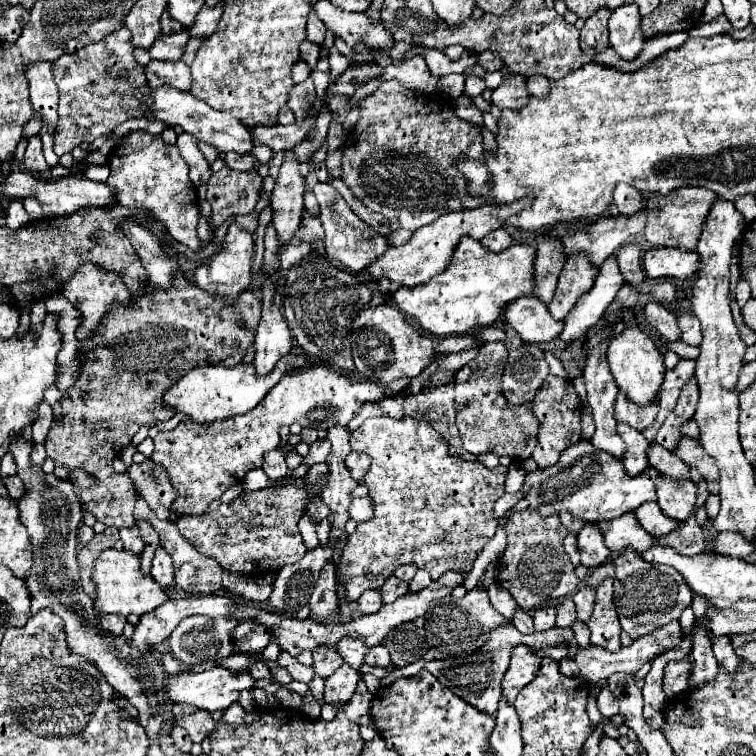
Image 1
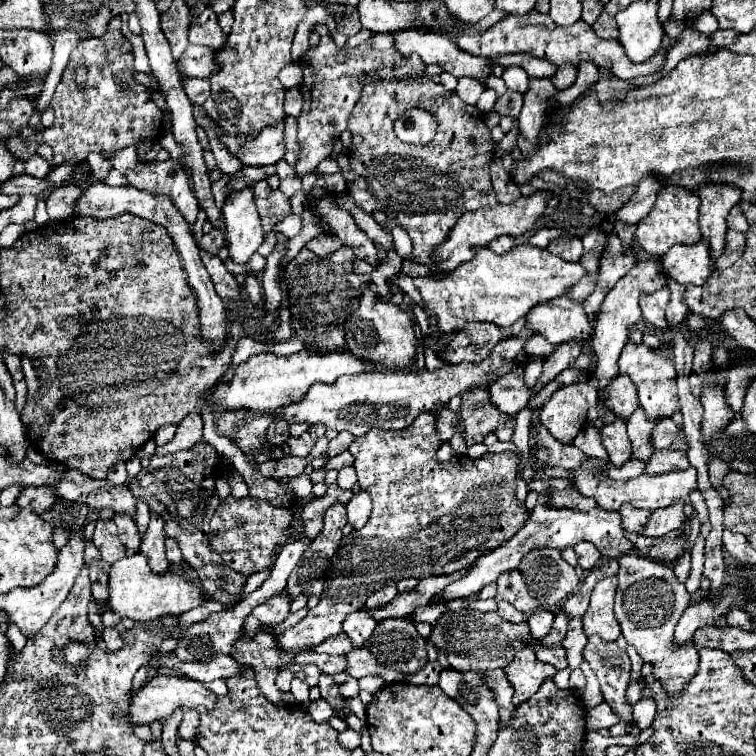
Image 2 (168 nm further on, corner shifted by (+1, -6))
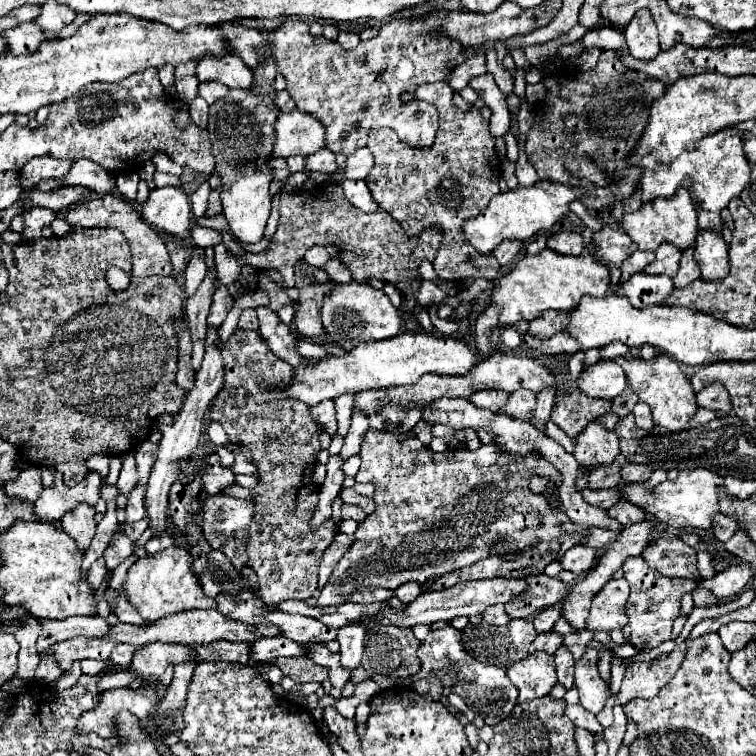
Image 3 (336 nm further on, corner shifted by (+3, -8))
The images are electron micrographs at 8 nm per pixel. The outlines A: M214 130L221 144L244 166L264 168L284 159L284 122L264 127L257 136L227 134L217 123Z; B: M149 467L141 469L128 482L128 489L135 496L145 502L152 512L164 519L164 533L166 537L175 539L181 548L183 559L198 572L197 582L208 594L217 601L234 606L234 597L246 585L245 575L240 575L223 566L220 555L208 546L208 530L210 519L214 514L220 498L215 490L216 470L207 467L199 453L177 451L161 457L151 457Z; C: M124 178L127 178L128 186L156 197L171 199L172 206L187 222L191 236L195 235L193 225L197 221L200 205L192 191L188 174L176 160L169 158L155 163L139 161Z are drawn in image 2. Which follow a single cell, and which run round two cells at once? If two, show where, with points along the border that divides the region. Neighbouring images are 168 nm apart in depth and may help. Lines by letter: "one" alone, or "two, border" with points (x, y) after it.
A: one
B: one
C: one

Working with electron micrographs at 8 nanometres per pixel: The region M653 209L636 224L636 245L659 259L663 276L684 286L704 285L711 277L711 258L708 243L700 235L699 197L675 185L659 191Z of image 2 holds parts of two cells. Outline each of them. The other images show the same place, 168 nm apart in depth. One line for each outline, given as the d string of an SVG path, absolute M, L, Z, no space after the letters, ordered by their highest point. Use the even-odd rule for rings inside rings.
M666 185L659 191L653 209L636 224L636 245L655 259L660 259L674 245L690 246L702 240L700 235L699 197L675 185Z
M699 240L694 245L674 245L659 259L663 276L684 286L704 285L711 277L708 243Z

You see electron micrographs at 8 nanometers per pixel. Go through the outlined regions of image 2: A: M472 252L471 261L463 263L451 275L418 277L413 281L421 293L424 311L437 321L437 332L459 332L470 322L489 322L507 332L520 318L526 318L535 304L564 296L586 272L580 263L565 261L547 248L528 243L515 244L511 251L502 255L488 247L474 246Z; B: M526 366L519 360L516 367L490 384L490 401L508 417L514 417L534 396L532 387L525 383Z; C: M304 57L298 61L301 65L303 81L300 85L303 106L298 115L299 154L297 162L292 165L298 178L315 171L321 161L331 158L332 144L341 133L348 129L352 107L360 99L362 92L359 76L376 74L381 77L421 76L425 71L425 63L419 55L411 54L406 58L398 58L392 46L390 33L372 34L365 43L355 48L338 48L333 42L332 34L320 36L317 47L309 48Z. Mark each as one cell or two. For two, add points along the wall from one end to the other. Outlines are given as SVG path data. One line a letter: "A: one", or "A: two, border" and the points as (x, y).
A: one
B: one
C: one

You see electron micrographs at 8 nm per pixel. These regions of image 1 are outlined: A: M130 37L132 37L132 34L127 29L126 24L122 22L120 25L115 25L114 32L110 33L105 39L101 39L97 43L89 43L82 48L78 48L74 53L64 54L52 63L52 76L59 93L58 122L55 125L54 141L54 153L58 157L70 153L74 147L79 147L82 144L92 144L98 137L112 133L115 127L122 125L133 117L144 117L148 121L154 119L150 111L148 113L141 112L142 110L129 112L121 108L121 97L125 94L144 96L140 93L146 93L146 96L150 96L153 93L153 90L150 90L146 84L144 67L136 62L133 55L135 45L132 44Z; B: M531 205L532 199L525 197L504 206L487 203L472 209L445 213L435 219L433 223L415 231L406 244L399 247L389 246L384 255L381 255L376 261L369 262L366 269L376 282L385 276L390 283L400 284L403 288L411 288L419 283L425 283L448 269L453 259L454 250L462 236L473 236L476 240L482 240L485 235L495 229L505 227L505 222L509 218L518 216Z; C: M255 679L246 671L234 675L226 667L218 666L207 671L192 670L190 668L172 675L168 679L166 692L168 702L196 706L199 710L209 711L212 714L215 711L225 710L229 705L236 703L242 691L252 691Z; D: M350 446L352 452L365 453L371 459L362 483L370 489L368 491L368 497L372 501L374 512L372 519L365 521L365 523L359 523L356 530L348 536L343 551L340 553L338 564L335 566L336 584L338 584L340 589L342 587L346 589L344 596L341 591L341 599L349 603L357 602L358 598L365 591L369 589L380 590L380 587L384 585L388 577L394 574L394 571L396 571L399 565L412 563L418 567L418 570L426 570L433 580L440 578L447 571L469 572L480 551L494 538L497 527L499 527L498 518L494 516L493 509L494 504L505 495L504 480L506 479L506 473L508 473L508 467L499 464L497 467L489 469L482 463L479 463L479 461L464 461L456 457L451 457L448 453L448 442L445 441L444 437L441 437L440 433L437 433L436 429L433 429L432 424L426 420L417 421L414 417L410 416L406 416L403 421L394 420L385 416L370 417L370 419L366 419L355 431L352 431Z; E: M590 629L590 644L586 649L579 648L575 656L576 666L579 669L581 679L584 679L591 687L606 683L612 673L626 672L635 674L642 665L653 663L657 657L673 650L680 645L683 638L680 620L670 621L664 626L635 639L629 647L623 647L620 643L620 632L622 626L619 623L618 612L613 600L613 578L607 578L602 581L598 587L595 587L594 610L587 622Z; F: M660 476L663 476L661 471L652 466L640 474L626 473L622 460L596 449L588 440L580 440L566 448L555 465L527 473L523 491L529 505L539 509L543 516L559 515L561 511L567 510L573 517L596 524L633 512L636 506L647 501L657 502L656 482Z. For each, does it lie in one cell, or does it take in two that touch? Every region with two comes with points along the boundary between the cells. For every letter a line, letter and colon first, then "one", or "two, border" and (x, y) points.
A: one
B: one
C: one
D: one
E: two, border (591, 644), (613, 651), (622, 647)
F: one

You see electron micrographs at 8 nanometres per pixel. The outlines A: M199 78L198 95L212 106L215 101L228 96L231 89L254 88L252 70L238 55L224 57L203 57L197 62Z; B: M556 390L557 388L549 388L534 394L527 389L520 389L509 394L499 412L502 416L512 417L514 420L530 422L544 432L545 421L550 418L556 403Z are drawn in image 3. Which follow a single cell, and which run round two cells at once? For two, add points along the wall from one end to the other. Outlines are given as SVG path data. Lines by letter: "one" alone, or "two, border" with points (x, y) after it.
A: two, border (200, 82), (217, 80), (230, 89)
B: two, border (536, 394), (535, 410), (532, 413), (531, 422)

